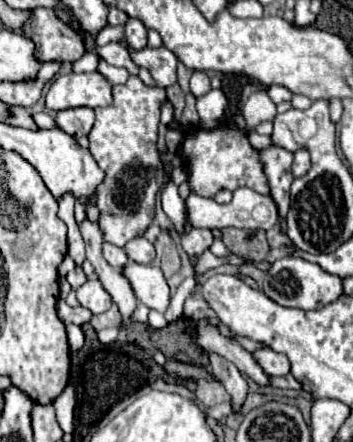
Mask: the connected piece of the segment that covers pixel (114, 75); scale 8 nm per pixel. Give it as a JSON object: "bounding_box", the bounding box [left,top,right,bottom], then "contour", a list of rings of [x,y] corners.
{"bounding_box":[98,59,130,85],"contour":[[[100,59],[100,63],[98,63],[98,71],[102,75],[106,75],[106,79],[110,79],[112,85],[124,85],[130,77],[130,73],[124,67],[112,67],[104,59]]]}

